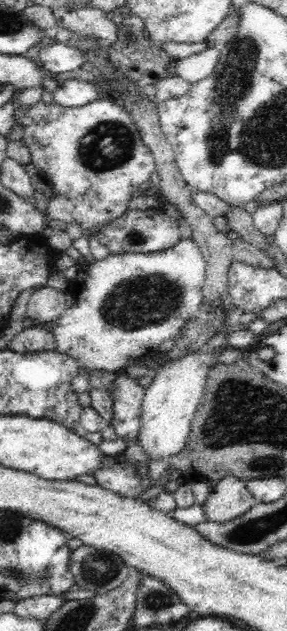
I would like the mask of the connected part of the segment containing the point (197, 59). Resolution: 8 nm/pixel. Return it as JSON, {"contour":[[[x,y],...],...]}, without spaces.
{"contour":[[[208,47],[206,50],[176,61],[176,74],[190,84],[197,83],[203,77],[214,72],[219,61],[220,47]]]}

